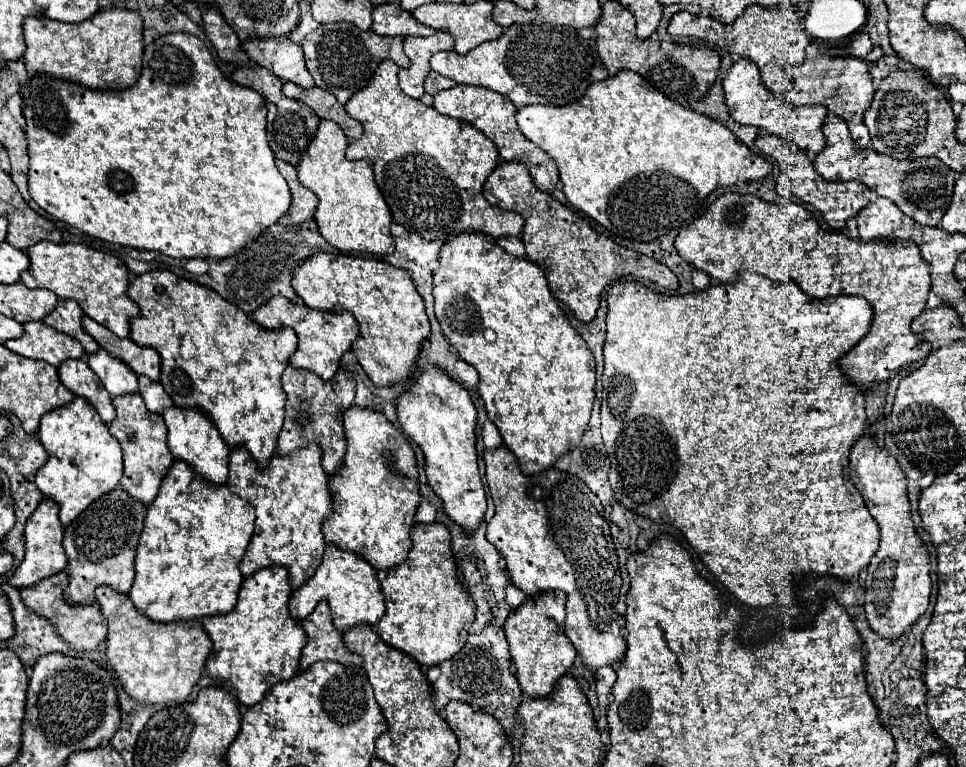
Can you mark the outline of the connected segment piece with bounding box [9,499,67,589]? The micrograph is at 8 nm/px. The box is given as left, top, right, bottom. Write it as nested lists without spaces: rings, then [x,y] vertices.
[[[43,499],[25,523],[25,541],[27,541],[25,557],[23,557],[19,569],[9,579],[9,583],[13,587],[21,589],[21,587],[29,587],[29,585],[37,583],[39,579],[47,579],[47,577],[63,571],[67,567],[67,555],[61,545],[61,539],[63,539],[63,525],[59,521],[59,505],[55,505],[55,501]]]

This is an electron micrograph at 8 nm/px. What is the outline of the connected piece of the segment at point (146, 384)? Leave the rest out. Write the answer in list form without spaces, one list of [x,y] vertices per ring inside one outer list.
[[[139,375],[139,393],[151,413],[163,413],[163,409],[173,405],[173,401],[165,393],[163,385],[159,381],[149,381],[149,377],[145,377],[145,375]]]

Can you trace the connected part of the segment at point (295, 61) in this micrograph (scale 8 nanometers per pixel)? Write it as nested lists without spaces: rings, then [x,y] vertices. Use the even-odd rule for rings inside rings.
[[[249,37],[241,47],[257,65],[273,71],[281,81],[293,81],[303,89],[315,85],[313,77],[307,73],[301,45],[289,37]]]

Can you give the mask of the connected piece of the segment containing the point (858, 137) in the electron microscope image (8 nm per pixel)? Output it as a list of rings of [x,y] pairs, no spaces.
[[[815,55],[815,57],[807,57],[803,61],[803,65],[799,65],[793,71],[793,79],[791,79],[791,83],[787,85],[787,91],[781,97],[795,103],[795,105],[823,103],[829,109],[829,113],[841,117],[849,125],[851,137],[857,145],[869,147],[871,139],[869,139],[869,131],[865,127],[864,115],[871,105],[873,93],[875,93],[875,89],[873,89],[873,83],[871,83],[867,61],[857,59],[857,57]]]

